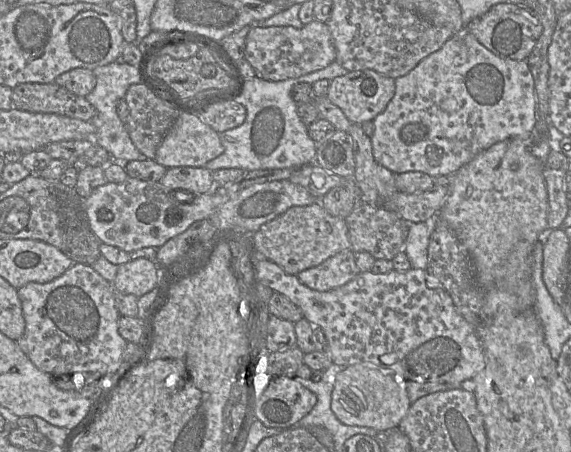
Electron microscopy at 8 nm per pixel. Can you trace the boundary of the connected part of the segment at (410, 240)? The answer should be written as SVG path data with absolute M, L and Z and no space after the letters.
M429 218L425 222L408 223L408 235L404 252L414 269L426 270L428 244L435 223L436 218Z

